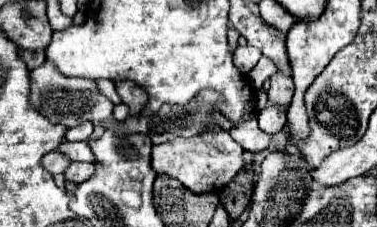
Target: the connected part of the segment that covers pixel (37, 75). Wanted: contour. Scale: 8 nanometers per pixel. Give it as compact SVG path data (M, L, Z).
M45 61L41 67L31 71L29 77L31 77L31 105L37 107L37 111L45 115L51 123L59 123L69 129L79 125L85 119L97 123L113 115L113 103L97 91L95 81L65 77L49 61Z

